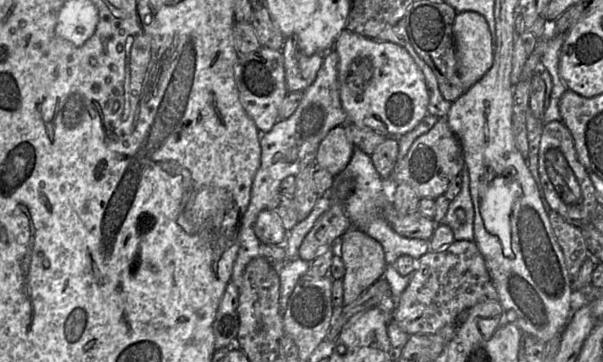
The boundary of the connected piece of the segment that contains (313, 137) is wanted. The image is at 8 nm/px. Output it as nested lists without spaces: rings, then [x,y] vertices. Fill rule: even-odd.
[[[335,49],[324,56],[315,81],[303,91],[303,97],[295,112],[286,119],[279,119],[273,128],[261,133],[261,162],[254,176],[251,198],[241,225],[240,248],[233,266],[231,281],[239,288],[247,264],[255,257],[264,256],[262,242],[256,236],[254,224],[258,214],[268,208],[270,201],[280,193],[280,184],[284,178],[297,175],[305,156],[317,153],[319,144],[334,127],[349,121],[344,111],[339,88],[339,56]]]

